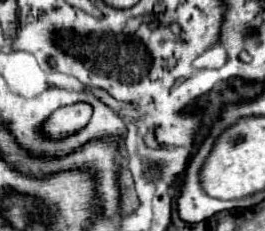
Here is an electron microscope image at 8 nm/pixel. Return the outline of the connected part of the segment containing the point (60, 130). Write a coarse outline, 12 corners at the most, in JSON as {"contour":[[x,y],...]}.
{"contour":[[87,102],[63,106],[43,130],[53,138],[73,134],[89,122]]}

